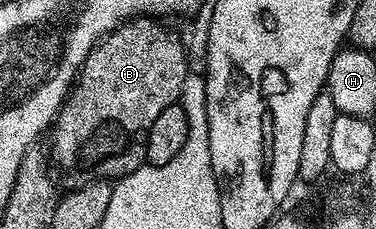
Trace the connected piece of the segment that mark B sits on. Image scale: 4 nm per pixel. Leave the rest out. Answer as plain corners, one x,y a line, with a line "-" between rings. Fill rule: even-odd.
140,16
124,22
112,34
104,36
83,61
50,131
50,161
56,171
59,169
71,181
72,187
84,182
122,180
125,175
136,173
147,162
146,141
157,116
182,99
183,85
189,73
187,50
182,40
159,22
162,21
155,16

